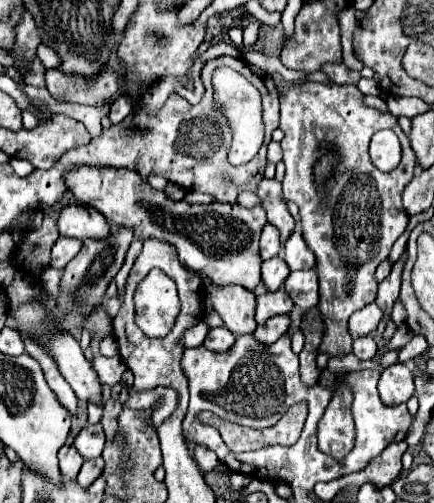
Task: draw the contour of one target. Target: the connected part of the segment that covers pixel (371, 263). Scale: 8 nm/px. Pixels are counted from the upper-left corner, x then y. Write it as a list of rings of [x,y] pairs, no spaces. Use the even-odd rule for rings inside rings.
[[[271,73],[275,89],[279,91],[279,101],[281,101],[281,115],[279,115],[279,127],[287,135],[287,147],[283,147],[283,163],[287,167],[285,179],[283,179],[283,195],[285,199],[297,203],[299,215],[301,215],[301,225],[303,225],[303,237],[305,243],[311,247],[311,251],[317,257],[317,275],[319,275],[319,311],[323,317],[323,337],[319,345],[319,353],[327,353],[329,357],[341,357],[351,353],[353,337],[349,335],[347,321],[349,317],[365,307],[367,303],[373,303],[377,297],[377,279],[375,279],[375,269],[381,261],[387,259],[393,243],[397,237],[405,231],[407,225],[407,211],[403,209],[401,203],[401,191],[413,177],[417,159],[415,153],[409,145],[407,135],[397,123],[397,117],[391,113],[379,113],[377,109],[371,109],[363,103],[363,93],[355,85],[325,85],[325,83],[295,83],[287,87],[285,79],[279,73]],[[379,129],[393,129],[403,145],[403,159],[399,167],[395,167],[391,173],[379,171],[371,159],[369,159],[369,141],[375,131]],[[323,141],[333,141],[337,149],[341,151],[341,163],[337,167],[337,173],[331,177],[327,183],[327,191],[323,195],[315,193],[313,187],[313,165],[319,159],[319,149],[317,143]]]

